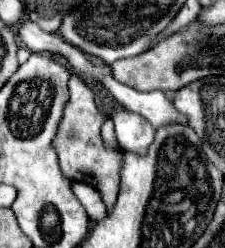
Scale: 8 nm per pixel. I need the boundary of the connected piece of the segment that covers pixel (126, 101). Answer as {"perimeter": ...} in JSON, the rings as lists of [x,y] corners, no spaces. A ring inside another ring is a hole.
{"perimeter":[[[105,78],[103,86],[113,94],[117,104],[121,104],[123,108],[127,108],[131,112],[141,114],[155,128],[169,126],[169,124],[175,124],[175,122],[189,124],[187,116],[181,114],[179,110],[175,110],[171,98],[167,98],[165,92],[161,92],[161,90],[137,92],[137,90],[131,90],[129,86],[117,82],[115,78]]]}

